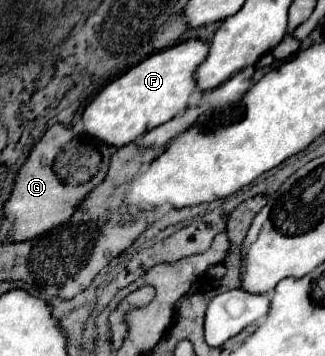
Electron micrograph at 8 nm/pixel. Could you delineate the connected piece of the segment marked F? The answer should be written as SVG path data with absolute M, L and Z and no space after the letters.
M187 40L167 50L151 54L147 60L129 68L111 80L83 110L83 134L107 146L125 146L145 132L169 122L187 108L189 96L195 92L193 72L205 60L207 44Z

